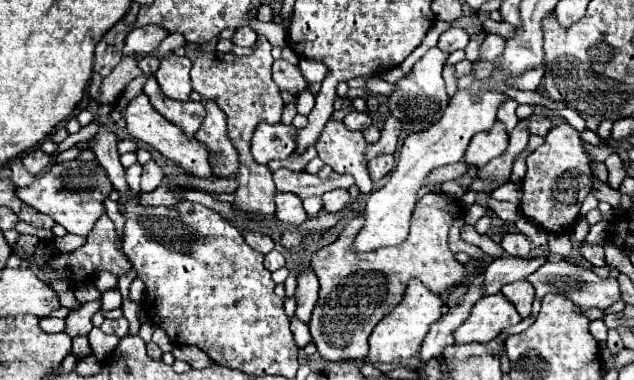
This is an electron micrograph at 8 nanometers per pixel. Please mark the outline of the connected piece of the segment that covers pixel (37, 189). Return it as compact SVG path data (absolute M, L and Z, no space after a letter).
M67 161L67 163L55 163L47 171L47 175L37 179L35 183L19 187L17 195L23 199L23 203L53 217L53 221L63 225L69 233L85 237L93 229L95 221L105 213L103 199L111 193L111 189L113 189L111 181L101 167L95 167L93 163Z

